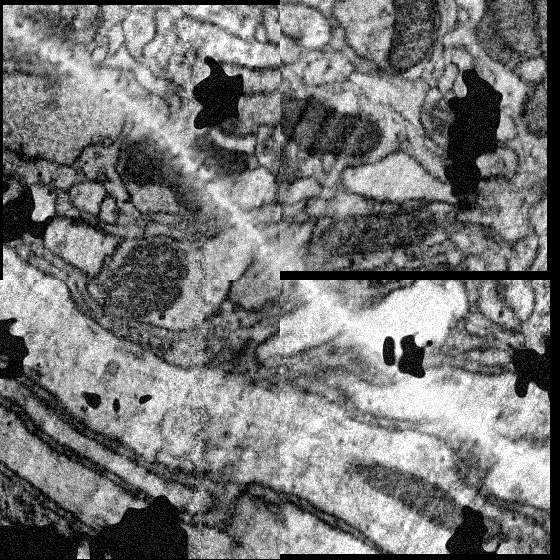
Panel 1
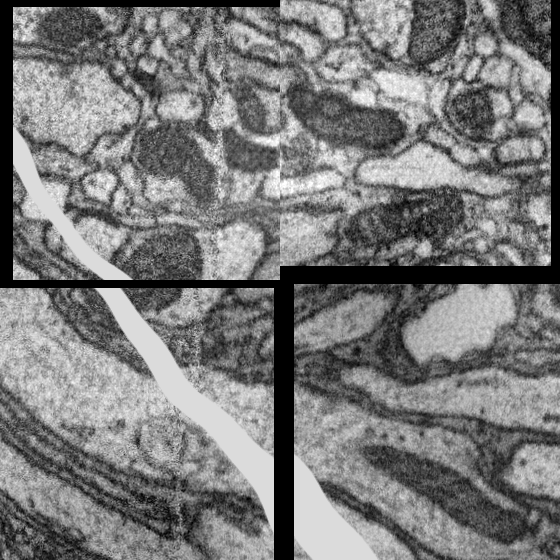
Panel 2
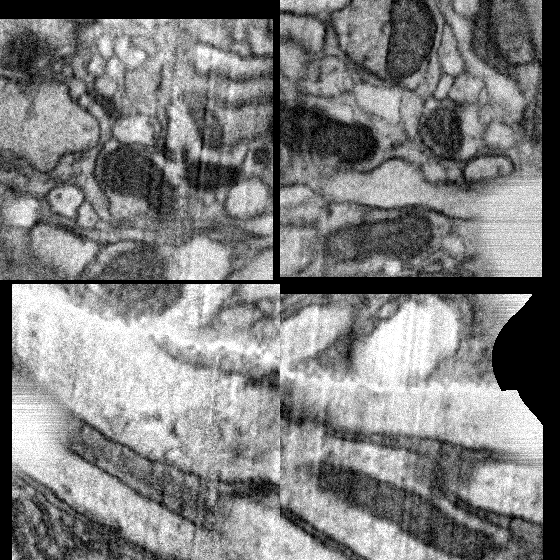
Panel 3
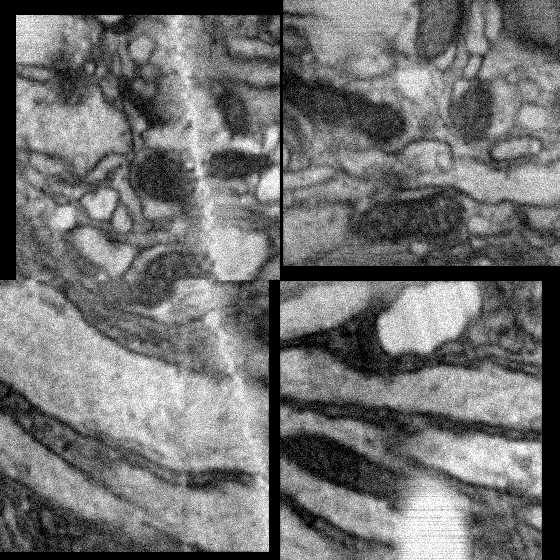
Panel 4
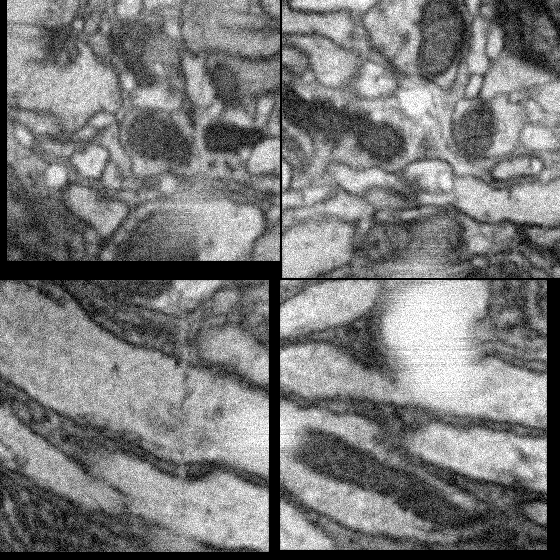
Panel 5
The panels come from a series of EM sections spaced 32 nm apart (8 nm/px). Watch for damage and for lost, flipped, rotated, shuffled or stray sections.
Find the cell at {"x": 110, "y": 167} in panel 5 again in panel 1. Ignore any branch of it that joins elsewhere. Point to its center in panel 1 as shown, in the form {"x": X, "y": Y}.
{"x": 109, "y": 213}

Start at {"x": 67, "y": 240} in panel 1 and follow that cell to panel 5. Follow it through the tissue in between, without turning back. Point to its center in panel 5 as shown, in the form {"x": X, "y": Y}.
{"x": 107, "y": 215}

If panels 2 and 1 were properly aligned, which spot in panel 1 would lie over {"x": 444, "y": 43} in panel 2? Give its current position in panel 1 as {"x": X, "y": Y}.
{"x": 422, "y": 50}

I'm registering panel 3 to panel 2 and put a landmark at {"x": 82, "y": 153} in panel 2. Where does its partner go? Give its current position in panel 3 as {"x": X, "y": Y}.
{"x": 46, "y": 170}

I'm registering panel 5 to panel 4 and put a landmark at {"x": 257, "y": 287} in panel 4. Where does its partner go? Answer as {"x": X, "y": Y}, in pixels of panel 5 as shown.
{"x": 259, "y": 294}

